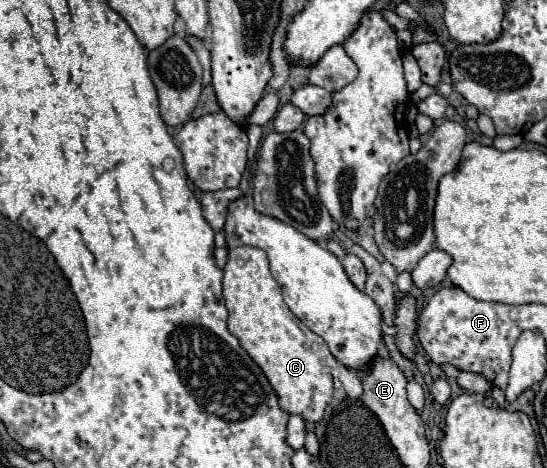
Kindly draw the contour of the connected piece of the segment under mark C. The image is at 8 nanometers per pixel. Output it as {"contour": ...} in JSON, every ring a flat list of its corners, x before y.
{"contour":[[252,246,232,248,224,266,222,290,228,308,228,330,262,368,278,394,280,406,290,414,300,414,306,422,322,420,324,408,332,400,332,368,336,360,326,342,304,328,282,300,282,290,270,274,264,250]]}

